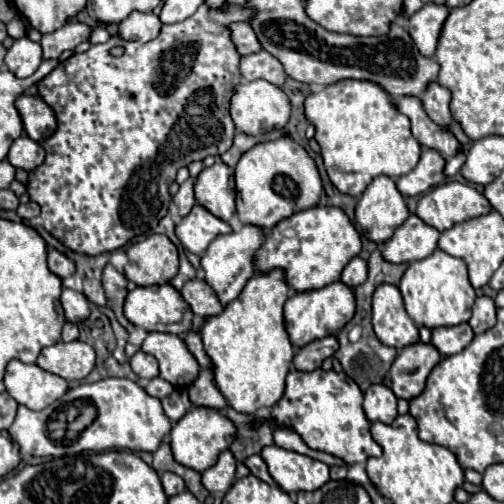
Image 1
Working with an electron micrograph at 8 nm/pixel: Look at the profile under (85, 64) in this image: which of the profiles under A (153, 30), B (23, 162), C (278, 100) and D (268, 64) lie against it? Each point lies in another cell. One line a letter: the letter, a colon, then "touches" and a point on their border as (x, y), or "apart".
A: touches (140, 41)
B: touches (43, 160)
C: touches (229, 105)
D: touches (239, 68)

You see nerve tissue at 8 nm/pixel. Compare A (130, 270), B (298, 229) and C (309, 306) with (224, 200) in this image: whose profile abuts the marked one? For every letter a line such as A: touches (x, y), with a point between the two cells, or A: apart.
A: apart
B: apart
C: apart

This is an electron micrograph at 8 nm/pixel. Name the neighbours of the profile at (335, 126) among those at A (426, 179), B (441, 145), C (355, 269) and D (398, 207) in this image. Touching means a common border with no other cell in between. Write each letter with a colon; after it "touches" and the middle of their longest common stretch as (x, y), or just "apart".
A: touches (414, 167)
B: touches (410, 123)
C: apart
D: touches (374, 179)

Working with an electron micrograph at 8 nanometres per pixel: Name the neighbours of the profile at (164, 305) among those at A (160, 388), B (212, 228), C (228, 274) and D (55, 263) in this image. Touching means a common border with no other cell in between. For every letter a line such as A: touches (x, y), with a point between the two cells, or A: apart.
A: apart
B: apart
C: apart
D: apart

